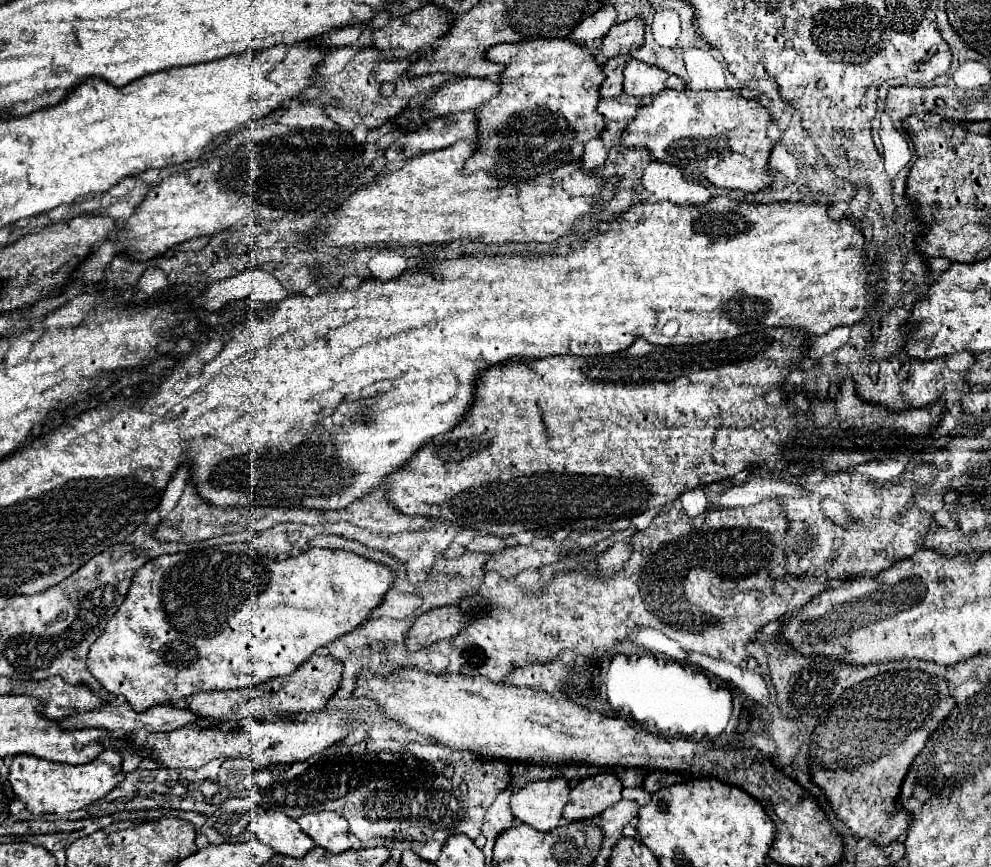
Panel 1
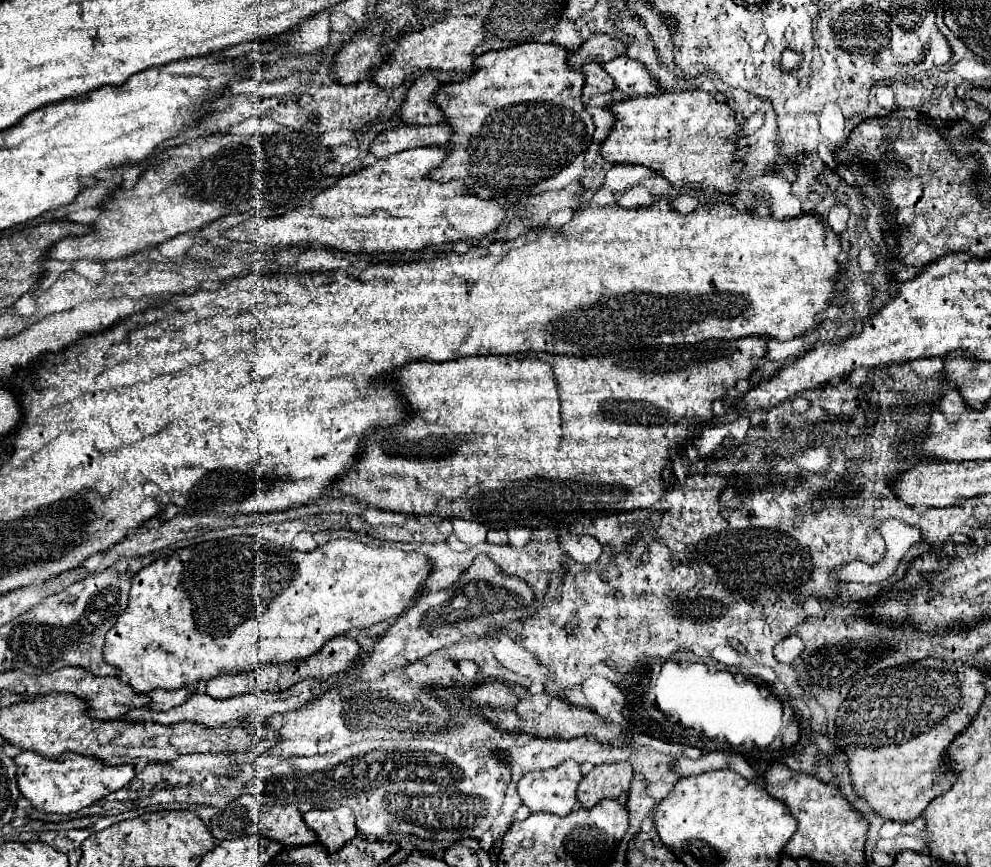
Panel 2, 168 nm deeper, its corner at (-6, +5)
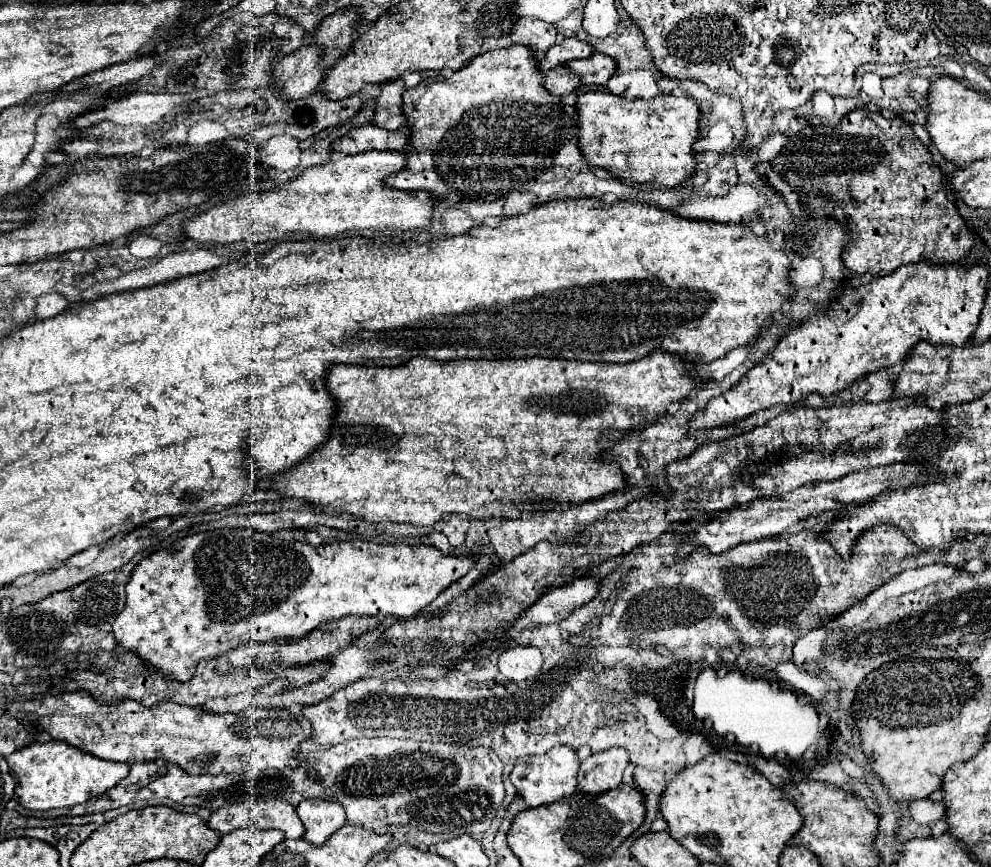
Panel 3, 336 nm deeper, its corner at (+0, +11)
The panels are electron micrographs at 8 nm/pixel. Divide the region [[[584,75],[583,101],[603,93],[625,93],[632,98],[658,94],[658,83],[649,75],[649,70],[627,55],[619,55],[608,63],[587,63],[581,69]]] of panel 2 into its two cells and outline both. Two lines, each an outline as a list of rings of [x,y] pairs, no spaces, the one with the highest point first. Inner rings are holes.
[[[619,55],[602,64],[605,72],[613,79],[615,92],[623,91],[623,97],[632,98],[658,94],[658,83],[649,75],[649,70],[627,55]]]
[[[587,63],[581,69],[584,75],[584,85],[582,88],[583,101],[589,100],[595,95],[602,95],[603,93],[615,93],[613,79],[605,72],[600,63]]]

